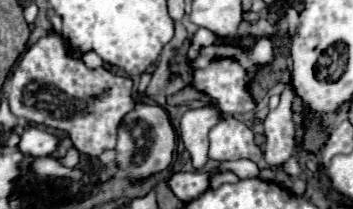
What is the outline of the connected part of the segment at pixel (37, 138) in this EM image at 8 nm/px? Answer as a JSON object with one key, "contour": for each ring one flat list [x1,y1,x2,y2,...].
{"contour":[[26,123,24,125,24,133,20,135,20,141,18,141,16,147,26,157,34,157,34,159,48,157,48,155,52,155,56,151,58,137,54,137,48,131,44,131,42,127]]}

